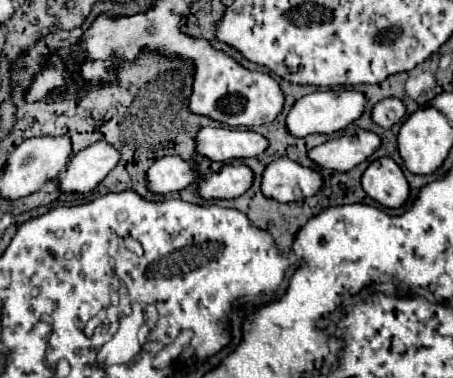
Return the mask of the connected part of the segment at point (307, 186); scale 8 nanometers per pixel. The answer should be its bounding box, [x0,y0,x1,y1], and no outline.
[260,158,322,202]

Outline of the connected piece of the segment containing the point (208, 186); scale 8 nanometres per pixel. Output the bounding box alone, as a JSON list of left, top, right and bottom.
[198,166,254,200]

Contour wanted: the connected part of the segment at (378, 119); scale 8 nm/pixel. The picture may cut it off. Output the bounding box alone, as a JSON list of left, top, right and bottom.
[372,98,406,128]

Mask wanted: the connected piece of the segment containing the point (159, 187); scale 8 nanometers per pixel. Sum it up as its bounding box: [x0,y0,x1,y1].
[146,156,196,194]

